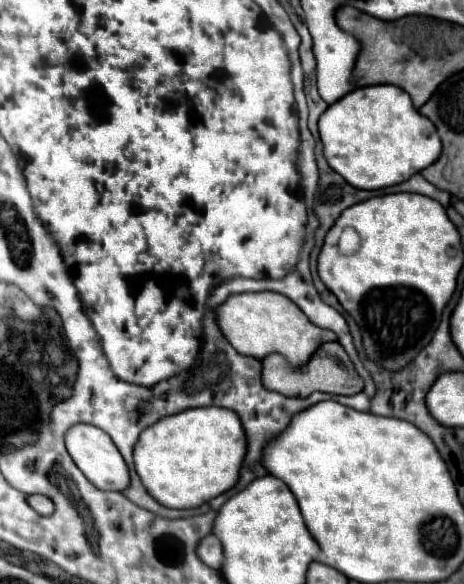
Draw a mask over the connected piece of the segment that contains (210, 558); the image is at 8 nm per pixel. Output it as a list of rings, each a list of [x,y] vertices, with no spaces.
[[[210,534],[206,536],[200,544],[198,544],[198,556],[202,558],[204,564],[208,564],[210,568],[220,568],[222,566],[222,544],[220,540]]]

